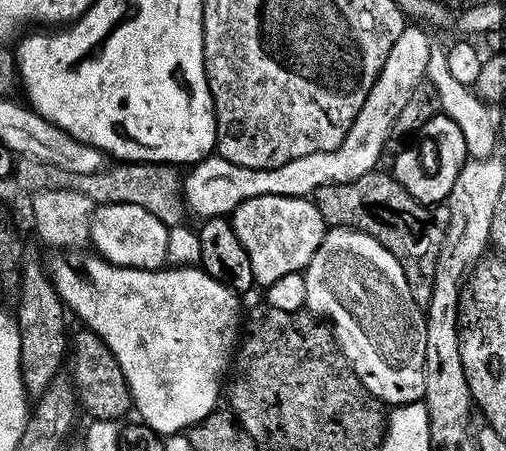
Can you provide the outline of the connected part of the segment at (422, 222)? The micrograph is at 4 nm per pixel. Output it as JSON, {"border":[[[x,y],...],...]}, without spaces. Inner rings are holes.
{"border":[[[411,199],[410,205],[370,205],[374,213],[374,221],[382,221],[382,225],[374,225],[368,236],[379,241],[383,247],[404,267],[404,275],[408,279],[408,287],[412,287],[412,299],[423,309],[429,310],[432,303],[432,291],[436,287],[436,267],[440,263],[440,251],[446,246],[446,236],[450,230],[449,204],[421,205]]]}

